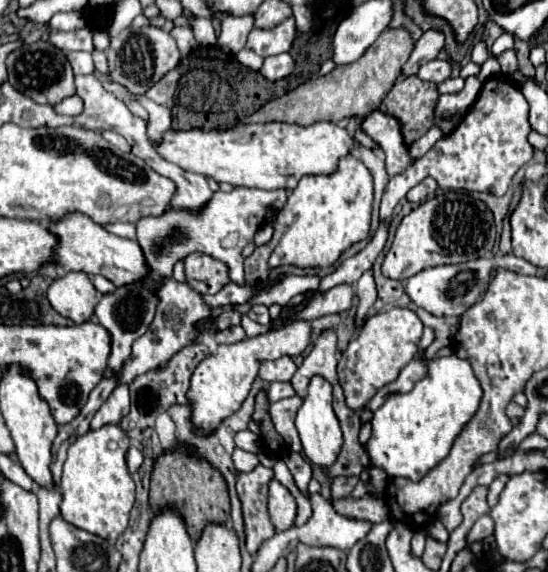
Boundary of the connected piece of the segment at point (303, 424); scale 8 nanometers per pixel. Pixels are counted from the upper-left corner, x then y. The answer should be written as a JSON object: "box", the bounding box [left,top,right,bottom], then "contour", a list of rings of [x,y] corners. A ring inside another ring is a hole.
{"box":[296,375,342,467],"contour":[[[314,375],[310,379],[308,395],[296,413],[296,429],[300,433],[304,453],[312,463],[322,465],[322,467],[330,467],[336,461],[336,457],[342,449],[342,431],[340,431],[336,413],[332,409],[332,385],[320,375]]]}

